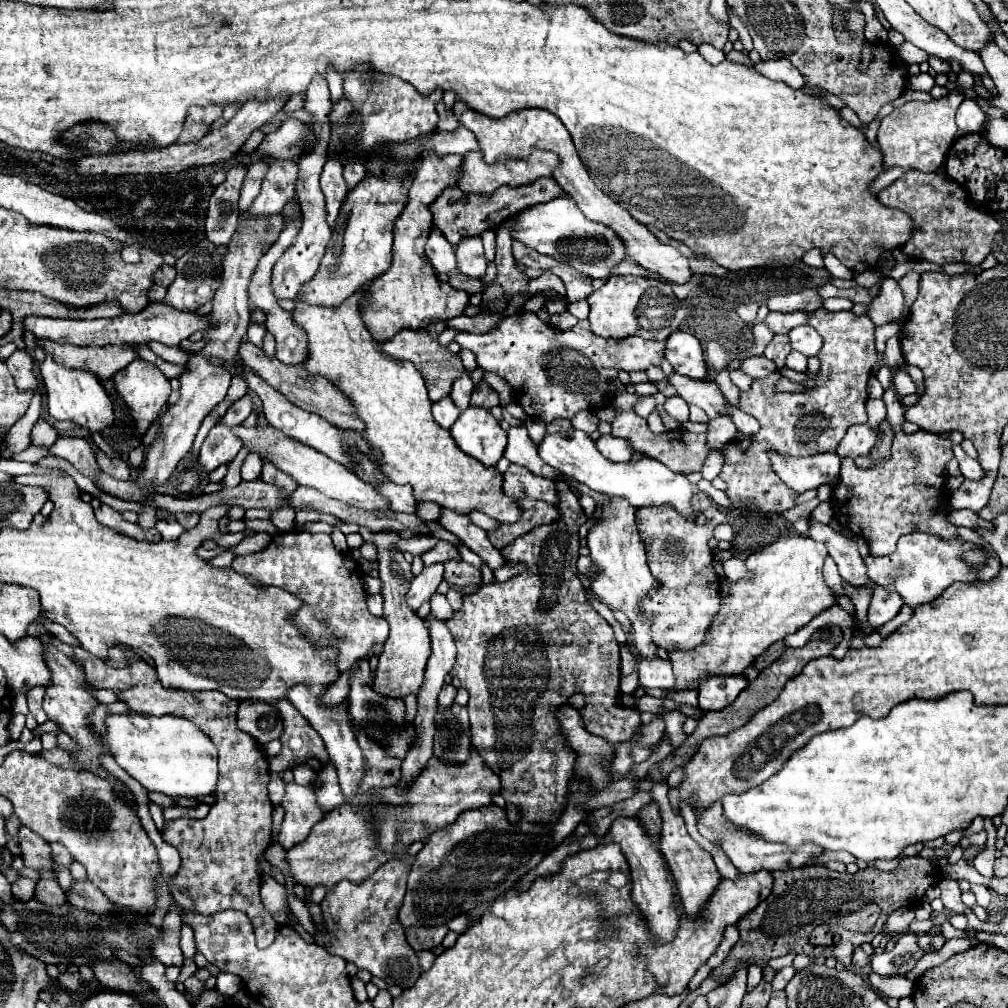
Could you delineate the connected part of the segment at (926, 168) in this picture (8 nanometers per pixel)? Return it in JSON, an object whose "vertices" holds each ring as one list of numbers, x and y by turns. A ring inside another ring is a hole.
{"vertices":[[959,89,951,90,946,96,930,102,908,102,900,108,894,108,892,114,882,118,878,128,878,146,884,152,884,170,872,182,872,192,880,192,888,188,896,178,900,178,906,170,920,172,936,172,944,166,948,150,956,140,958,126,954,122,954,114,964,100,964,92]]}

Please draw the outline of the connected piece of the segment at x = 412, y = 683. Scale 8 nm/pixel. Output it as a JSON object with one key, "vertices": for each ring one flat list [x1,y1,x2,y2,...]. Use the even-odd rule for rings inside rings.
{"vertices":[[360,528,360,534,366,542,374,542,378,546,378,572,380,572,380,582,382,582,380,594,384,598,384,618,390,624,390,636,384,644,384,652,380,654,374,690,390,698,404,698,408,694,416,696,424,684,424,670,430,658,430,636,428,636,424,618,412,612,406,604,406,592,412,582,410,562,406,562,404,556,396,550,396,542,400,540,396,532,372,534,368,528]]}

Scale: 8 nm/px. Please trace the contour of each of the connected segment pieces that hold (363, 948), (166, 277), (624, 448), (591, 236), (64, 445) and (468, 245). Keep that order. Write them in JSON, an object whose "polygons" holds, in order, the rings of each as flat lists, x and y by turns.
{"polygons":[[[396,858,396,860,380,866,372,876,368,876,368,880,362,880,360,884,354,884,354,882,348,882,348,880,338,882,336,888,332,888,326,894,326,898,320,902,320,908,322,908,322,914,324,914,324,924,322,924,322,928,316,926,314,942,320,944,322,948,326,948,332,956,340,956,346,962,352,962,356,968,368,970,372,976,386,980,390,986,392,984,396,984,400,988,413,986,421,974,421,969,418,966,416,952,406,942,404,930,398,922,398,910,400,910,402,900,404,900,408,874,410,874,410,864]],[[163,265,153,274,154,283,168,287,176,277,176,270,169,265]],[[602,436,598,442,596,442,596,448,612,462,624,462,624,460,630,460,634,450,630,446,628,440,624,438,614,438,614,436]],[[558,198,548,204,524,208,514,216,506,218,504,224,510,226,512,240,518,240,528,248,534,248,536,252,552,256,560,262,572,264,572,268,592,278,610,276,614,264,622,262,626,256,624,244,616,238,616,234,610,228,604,228,604,224,586,220,586,216,580,212,580,208,576,208,574,200,570,198]],[[58,438,56,444,50,448,50,454,56,454,60,458,66,458,70,464,78,468,84,476,96,480,98,464,90,450,90,444,82,438]],[[464,238,460,244,456,244,456,260,458,270,470,278,480,278,486,272,486,258,482,250,482,238]]]}

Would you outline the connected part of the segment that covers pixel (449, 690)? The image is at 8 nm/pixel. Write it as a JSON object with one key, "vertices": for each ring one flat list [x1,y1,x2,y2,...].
{"vertices":[[444,684,444,686,442,686,442,692,440,692,440,696,438,696,438,702,440,702,442,706,450,708,450,706,454,704,454,698,456,698,456,688,454,688,452,684]]}

